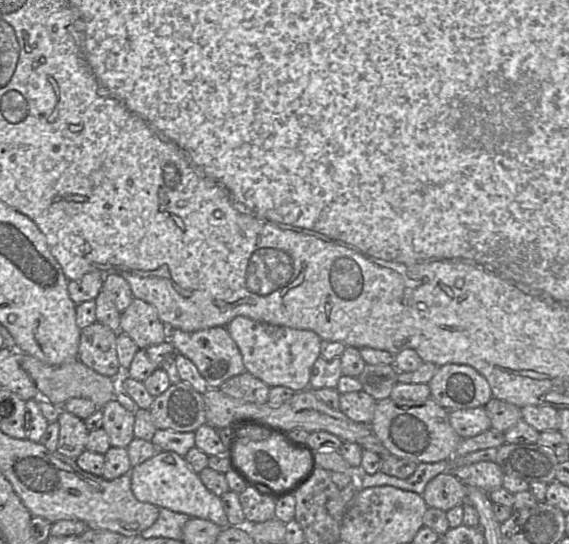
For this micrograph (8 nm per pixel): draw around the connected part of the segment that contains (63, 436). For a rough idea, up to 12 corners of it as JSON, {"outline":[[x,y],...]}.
{"outline":[[62,409],[56,452],[75,460],[86,450],[89,430]]}

